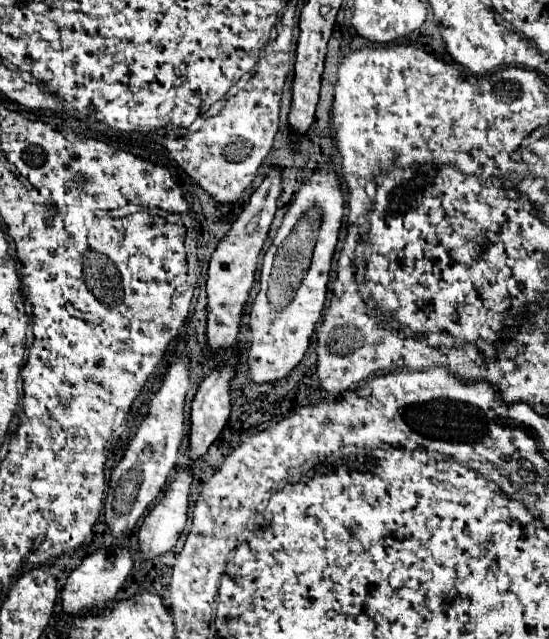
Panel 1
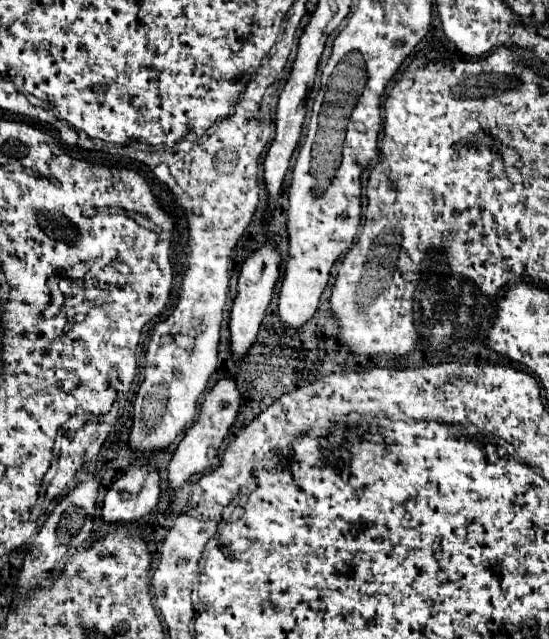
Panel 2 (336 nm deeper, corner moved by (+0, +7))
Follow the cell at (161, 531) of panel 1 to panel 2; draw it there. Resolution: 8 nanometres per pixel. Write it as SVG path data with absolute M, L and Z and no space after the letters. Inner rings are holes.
M225 376L211 388L211 392L205 396L205 402L201 404L201 414L197 416L195 424L185 432L185 438L179 442L171 462L167 466L167 486L171 490L181 488L197 472L213 470L219 464L217 450L219 450L223 438L227 436L227 430L235 422L235 416L237 416L237 410L239 410L239 402L241 402L241 396L239 396L239 392L235 388L235 380L233 378Z

